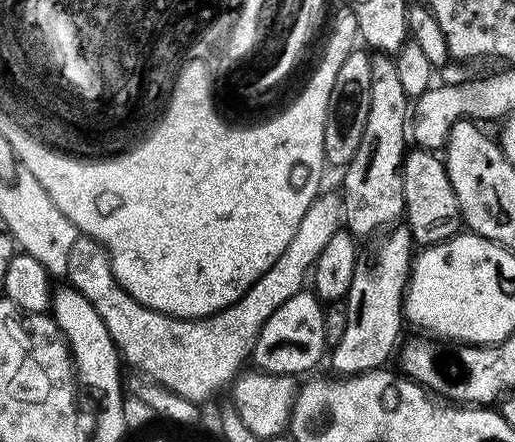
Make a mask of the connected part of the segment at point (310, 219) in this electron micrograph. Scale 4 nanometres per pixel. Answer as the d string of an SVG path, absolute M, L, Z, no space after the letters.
M320 192L315 202L309 207L309 211L305 211L305 215L297 227L297 235L293 235L289 247L285 247L285 251L281 251L281 259L277 259L277 263L273 263L273 267L269 267L269 271L265 271L265 275L261 275L261 279L257 279L253 283L253 287L249 291L245 291L245 295L241 295L241 299L237 299L235 305L225 307L211 317L198 319L171 317L167 313L158 313L137 303L137 299L133 299L133 295L129 295L129 291L125 291L125 287L121 287L121 283L113 275L111 257L107 254L107 248L92 237L80 235L73 243L73 247L69 250L66 280L74 289L87 294L93 307L97 307L97 315L101 315L105 327L109 327L109 335L119 349L120 358L126 364L128 361L135 368L133 370L138 371L143 377L163 385L179 397L192 403L199 403L199 401L209 400L214 393L221 392L223 388L224 392L234 382L237 374L244 368L243 360L246 362L251 356L253 347L257 343L257 335L261 331L261 327L265 327L265 319L269 319L269 315L273 315L273 311L277 311L277 307L281 307L281 303L285 303L285 299L293 299L293 295L301 292L304 288L303 280L306 277L308 280L309 271L314 270L315 260L321 255L321 251L325 251L325 243L329 243L329 239L333 239L333 235L340 232L340 229L340 194L338 192Z

